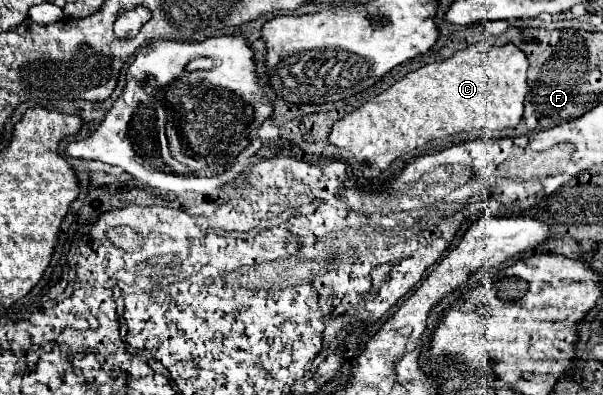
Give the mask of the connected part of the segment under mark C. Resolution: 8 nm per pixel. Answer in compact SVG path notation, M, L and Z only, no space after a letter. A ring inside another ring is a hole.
M512 43L502 47L486 45L486 49L470 45L442 63L430 63L408 73L388 91L338 119L330 131L330 143L350 151L360 163L364 177L378 177L396 157L432 139L470 129L516 127L528 93L526 71L526 55Z

